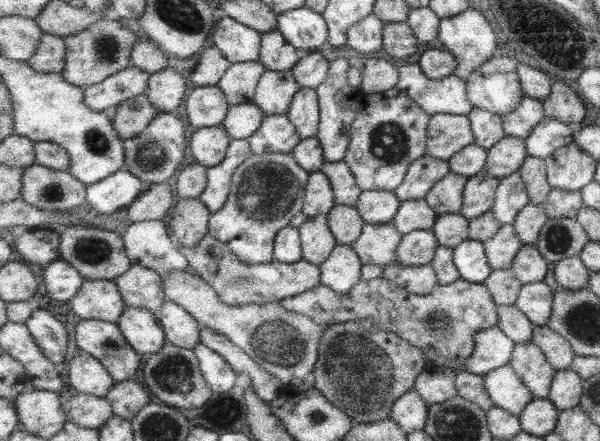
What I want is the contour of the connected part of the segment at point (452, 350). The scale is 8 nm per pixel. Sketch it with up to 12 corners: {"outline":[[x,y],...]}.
{"outline":[[384,277],[281,300],[325,327],[373,320],[462,371],[499,323],[484,283],[421,295]]}

